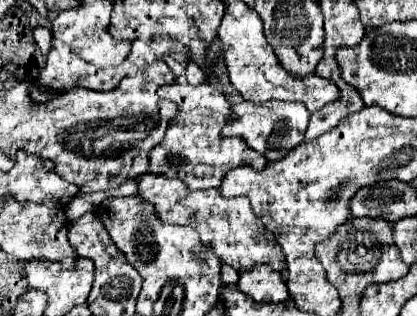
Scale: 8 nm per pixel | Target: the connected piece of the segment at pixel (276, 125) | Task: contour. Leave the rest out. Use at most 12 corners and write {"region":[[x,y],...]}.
{"region":[[297,102],[231,106],[221,136],[285,158],[311,112]]}

